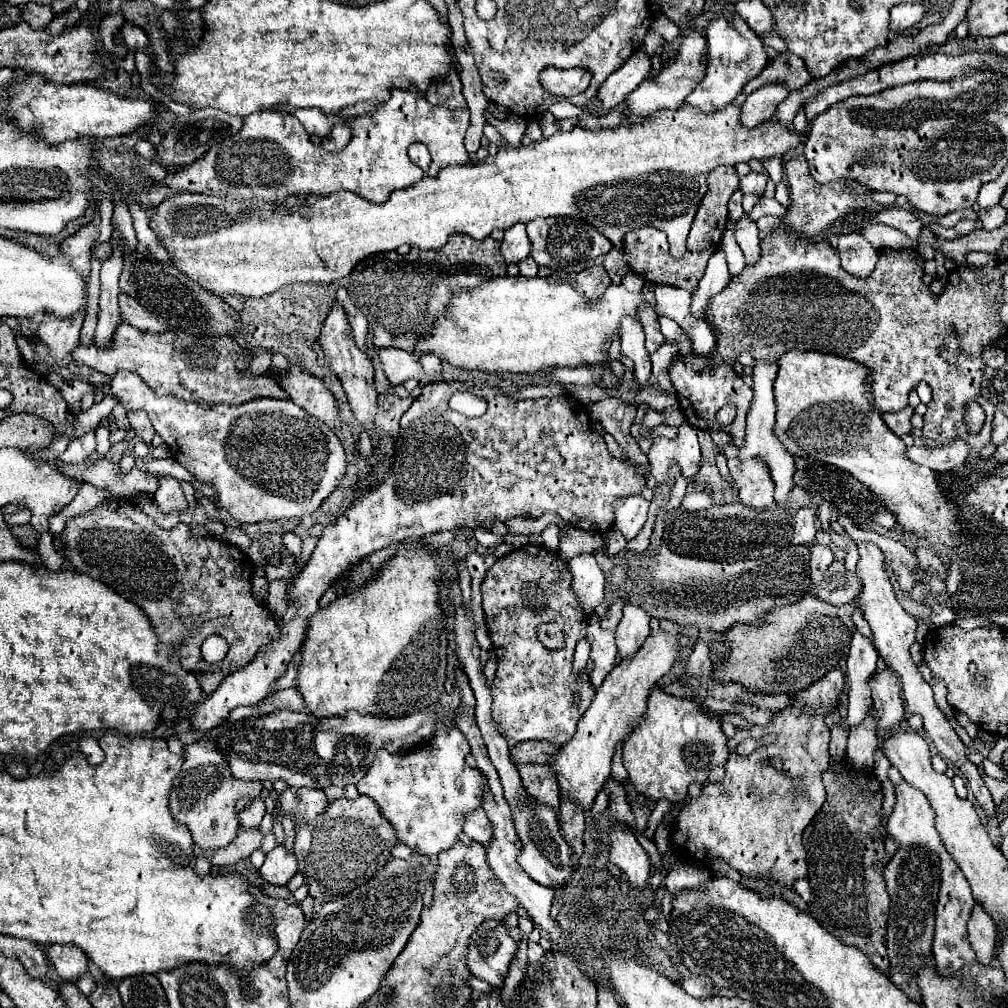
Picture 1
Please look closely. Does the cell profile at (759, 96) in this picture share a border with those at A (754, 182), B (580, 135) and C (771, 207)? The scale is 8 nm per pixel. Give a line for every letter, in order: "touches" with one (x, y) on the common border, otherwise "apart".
A: apart
B: touches (751, 126)
C: apart

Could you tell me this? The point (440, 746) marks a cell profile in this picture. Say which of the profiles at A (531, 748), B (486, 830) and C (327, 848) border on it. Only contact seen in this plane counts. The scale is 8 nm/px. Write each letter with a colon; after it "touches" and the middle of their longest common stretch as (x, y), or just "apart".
A: apart
B: touches (467, 817)
C: touches (383, 815)

